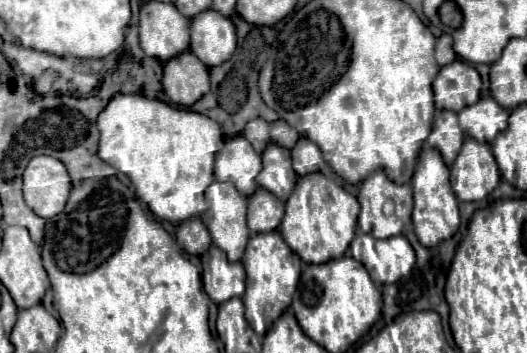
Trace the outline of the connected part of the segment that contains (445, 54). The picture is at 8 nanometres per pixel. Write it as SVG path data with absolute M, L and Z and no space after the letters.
M444 34L436 42L436 62L440 66L446 66L448 62L454 62L454 60L456 60L456 52L452 50L452 36Z

